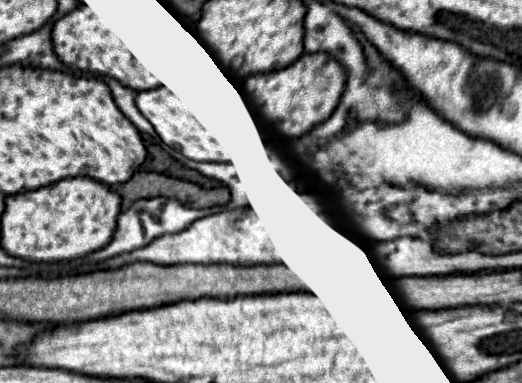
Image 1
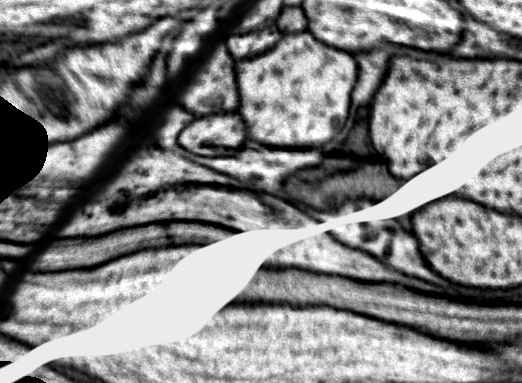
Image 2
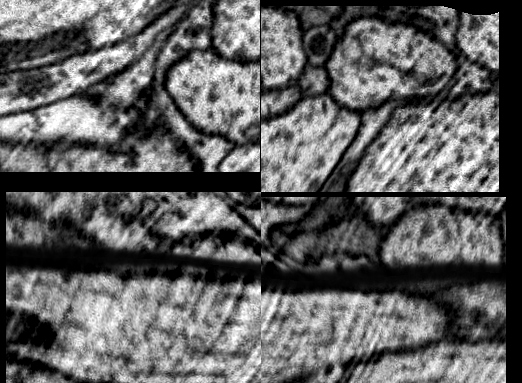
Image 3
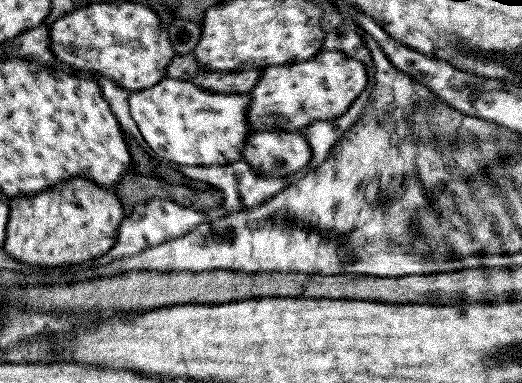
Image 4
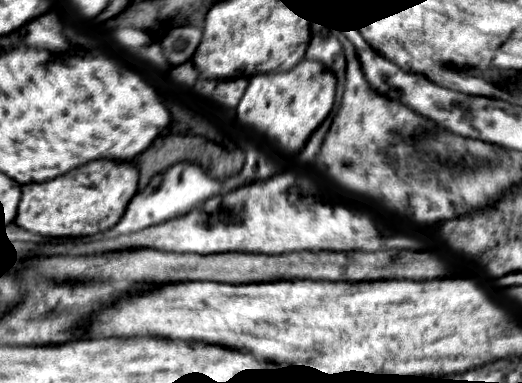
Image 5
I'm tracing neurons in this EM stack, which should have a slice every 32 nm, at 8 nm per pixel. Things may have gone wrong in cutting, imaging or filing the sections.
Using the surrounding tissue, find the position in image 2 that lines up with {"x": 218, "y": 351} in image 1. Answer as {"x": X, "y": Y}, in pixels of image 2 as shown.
{"x": 315, "y": 356}

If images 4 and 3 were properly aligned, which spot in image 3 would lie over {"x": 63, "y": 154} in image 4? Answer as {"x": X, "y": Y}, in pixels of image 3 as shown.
{"x": 428, "y": 178}

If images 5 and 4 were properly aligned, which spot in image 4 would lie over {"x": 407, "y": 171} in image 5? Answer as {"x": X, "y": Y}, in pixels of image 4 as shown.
{"x": 418, "y": 134}

